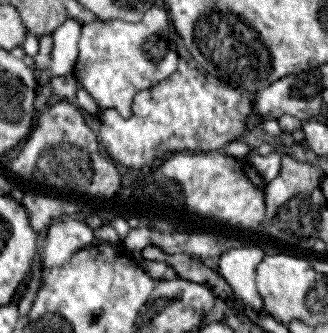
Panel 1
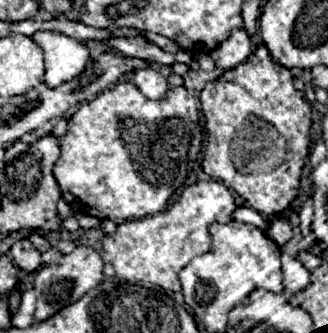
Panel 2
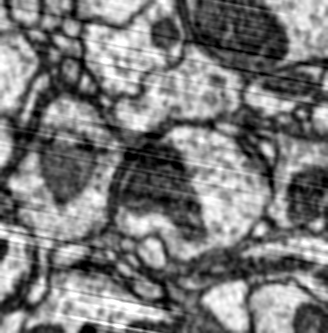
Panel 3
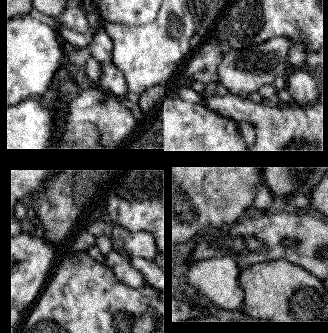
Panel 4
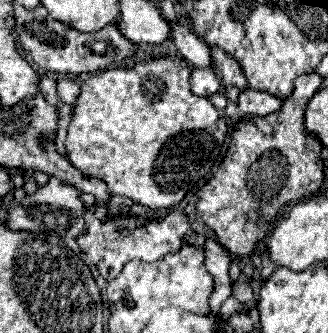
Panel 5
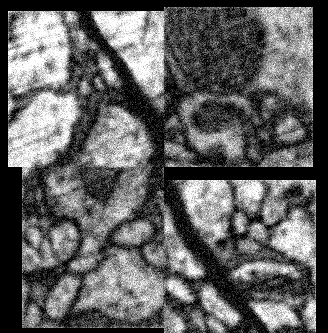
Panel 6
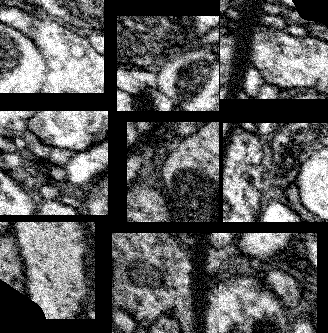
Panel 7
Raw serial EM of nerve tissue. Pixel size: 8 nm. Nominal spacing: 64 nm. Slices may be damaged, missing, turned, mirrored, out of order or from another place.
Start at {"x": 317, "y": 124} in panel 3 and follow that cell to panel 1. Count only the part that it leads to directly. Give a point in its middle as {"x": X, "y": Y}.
{"x": 320, "y": 139}

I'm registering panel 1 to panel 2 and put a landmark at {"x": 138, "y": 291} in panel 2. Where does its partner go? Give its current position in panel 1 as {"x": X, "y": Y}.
{"x": 220, "y": 70}

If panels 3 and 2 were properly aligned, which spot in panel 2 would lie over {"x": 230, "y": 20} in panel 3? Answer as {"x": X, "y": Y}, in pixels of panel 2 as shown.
{"x": 144, "y": 326}

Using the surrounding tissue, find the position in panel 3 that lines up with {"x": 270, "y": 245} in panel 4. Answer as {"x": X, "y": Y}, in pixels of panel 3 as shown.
{"x": 277, "y": 267}

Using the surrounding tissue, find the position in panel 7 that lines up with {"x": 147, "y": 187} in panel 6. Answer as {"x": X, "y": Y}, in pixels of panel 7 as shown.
{"x": 181, "y": 250}

